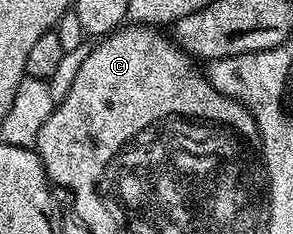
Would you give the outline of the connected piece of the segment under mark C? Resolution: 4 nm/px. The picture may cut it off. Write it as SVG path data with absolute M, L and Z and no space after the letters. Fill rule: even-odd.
M127 23L125 26L113 31L109 36L99 39L98 45L93 45L90 48L88 58L84 58L84 66L80 66L79 73L76 74L75 81L72 82L72 90L68 90L68 98L64 98L64 102L54 105L54 112L48 118L48 122L44 122L44 130L40 130L38 135L38 143L36 145L36 151L40 162L44 166L46 171L46 179L50 181L51 185L57 186L58 184L62 188L67 188L71 193L76 190L84 190L90 192L93 190L95 181L98 179L98 175L102 173L102 168L105 165L106 160L109 160L111 154L116 150L120 150L124 146L124 142L127 135L133 135L137 132L138 128L142 128L146 121L153 120L157 116L162 116L167 112L191 112L201 114L213 114L214 119L224 120L226 123L234 124L235 127L239 127L241 131L245 131L245 134L251 136L251 139L259 139L258 124L254 121L254 116L251 114L250 109L245 104L239 102L237 99L229 100L229 95L218 92L213 86L210 85L209 79L205 75L202 76L194 69L195 61L191 59L189 55L169 35L166 36L165 31L159 30L157 27L151 26L148 23Z

